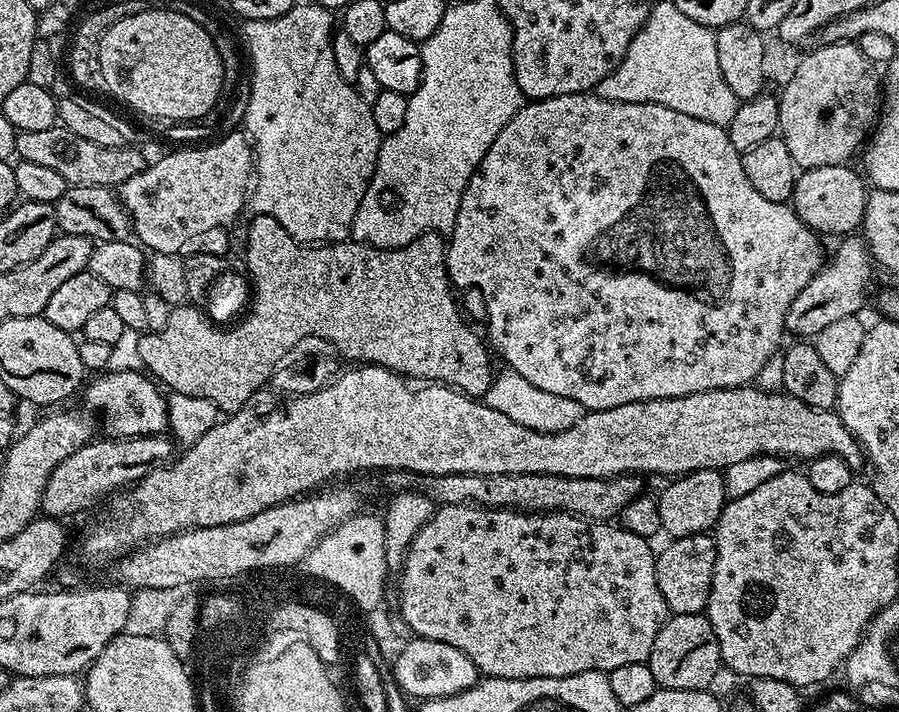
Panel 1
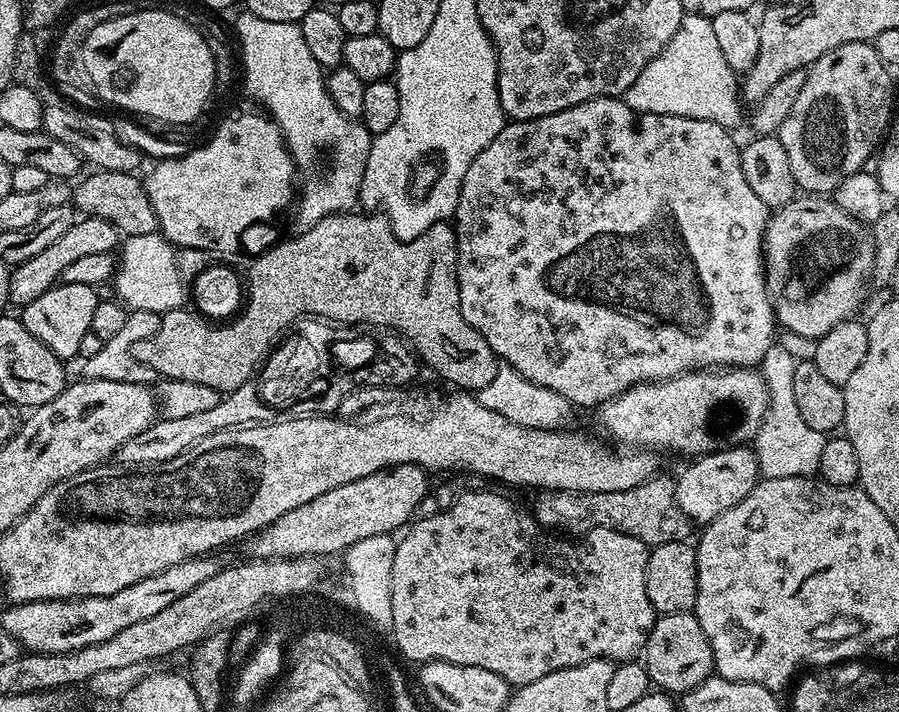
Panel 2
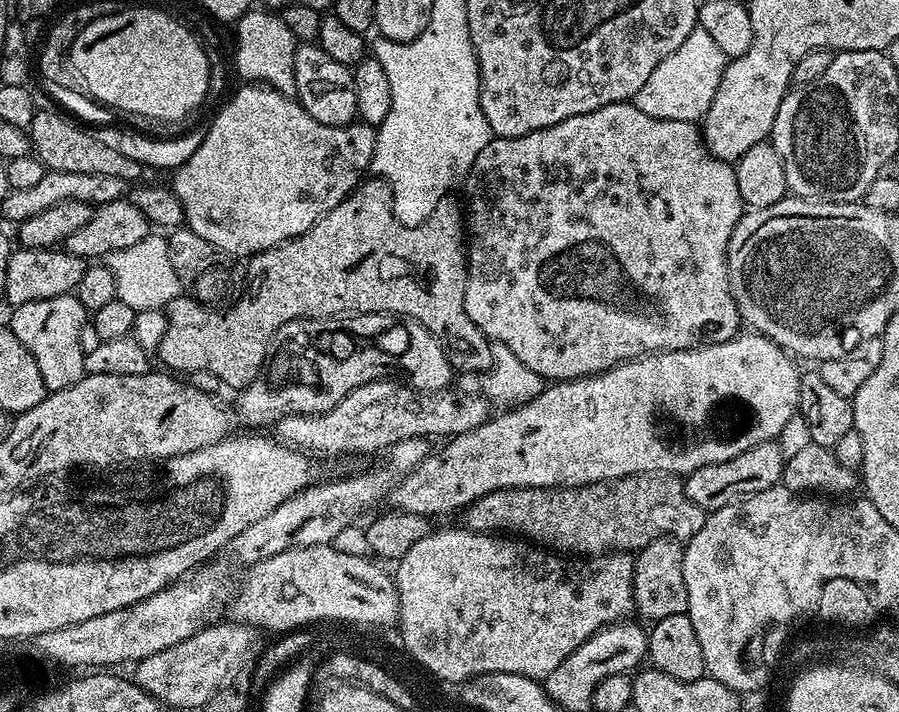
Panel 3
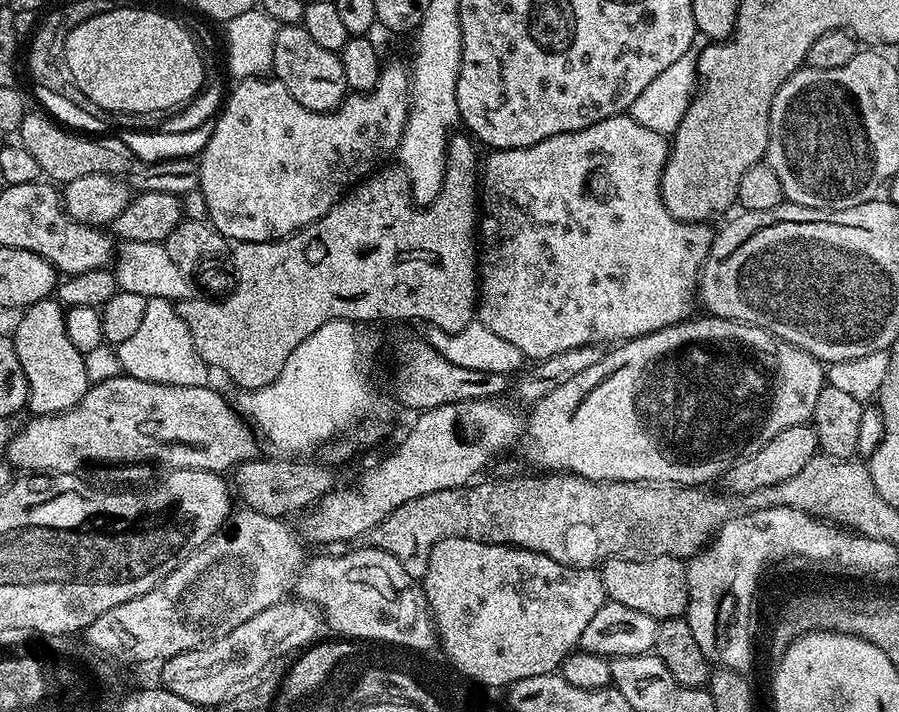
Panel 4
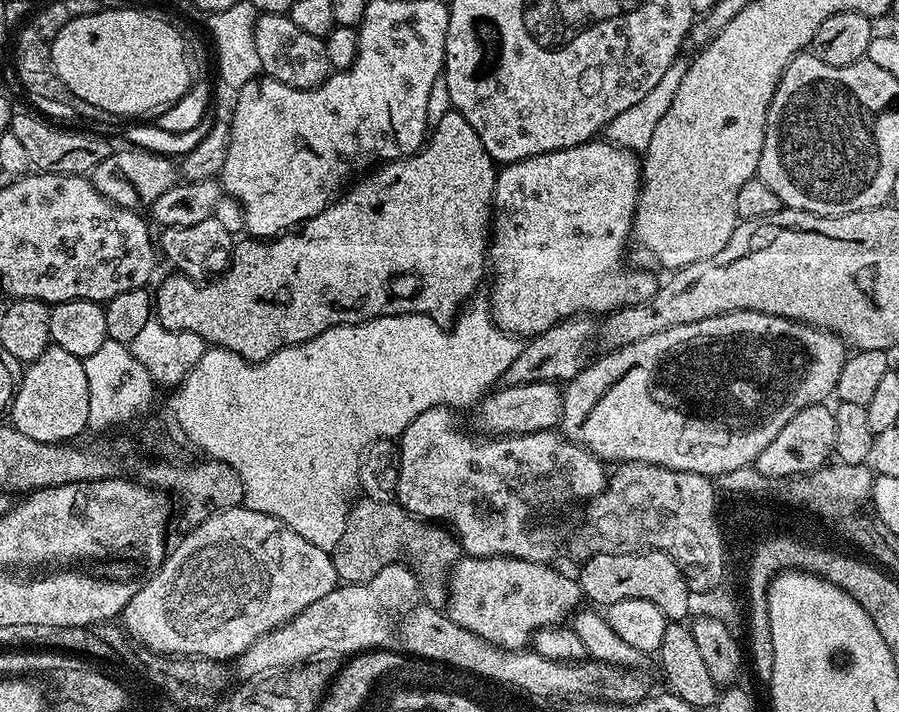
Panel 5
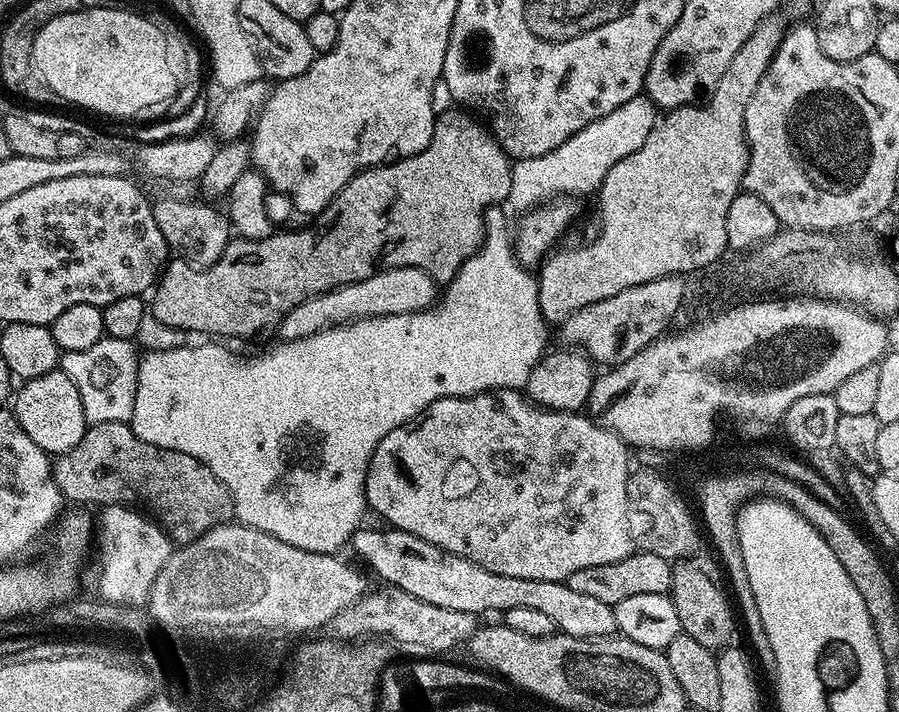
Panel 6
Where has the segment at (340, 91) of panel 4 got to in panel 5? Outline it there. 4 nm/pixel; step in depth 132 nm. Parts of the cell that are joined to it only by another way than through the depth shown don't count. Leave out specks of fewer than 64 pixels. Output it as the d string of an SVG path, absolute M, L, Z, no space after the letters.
M287 14L257 15L254 46L258 46L261 73L291 88L317 88L330 75L323 39L314 34L306 34L299 26L294 26Z

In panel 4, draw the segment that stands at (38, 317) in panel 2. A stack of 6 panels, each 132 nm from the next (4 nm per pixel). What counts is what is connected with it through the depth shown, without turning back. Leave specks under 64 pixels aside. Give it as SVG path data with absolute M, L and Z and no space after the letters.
M55 298L34 302L29 308L23 309L17 328L11 333L14 350L18 350L18 362L22 362L22 370L28 379L27 411L32 416L53 416L70 410L88 393L90 387L84 361L85 353L78 351L66 334L65 311L65 306Z

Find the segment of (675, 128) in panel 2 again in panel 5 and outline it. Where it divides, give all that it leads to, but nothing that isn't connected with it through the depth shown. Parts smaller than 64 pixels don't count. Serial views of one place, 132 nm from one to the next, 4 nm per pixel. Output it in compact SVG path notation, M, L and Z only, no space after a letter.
M593 138L585 144L570 146L566 150L554 150L550 154L538 154L513 164L505 164L497 171L496 185L492 195L492 222L490 225L490 243L488 245L487 259L490 261L490 280L492 276L492 304L490 311L492 320L508 335L520 338L531 338L550 330L563 320L571 320L581 314L607 314L617 312L630 304L642 304L648 297L653 296L658 287L655 280L648 272L623 272L620 263L624 260L624 247L632 236L632 219L636 213L636 203L640 193L640 170L642 164L637 153L628 148L619 148L607 138Z

